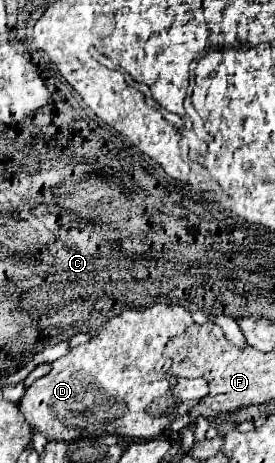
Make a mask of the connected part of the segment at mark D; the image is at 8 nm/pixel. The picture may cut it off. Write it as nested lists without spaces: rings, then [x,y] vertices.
[[[157,303],[147,309],[127,309],[121,315],[111,317],[105,327],[93,335],[87,343],[71,349],[67,355],[51,363],[51,371],[37,379],[21,397],[19,409],[25,415],[25,421],[33,431],[39,431],[47,439],[55,441],[73,441],[77,437],[99,437],[99,435],[125,435],[131,439],[153,439],[159,437],[169,425],[189,415],[193,407],[197,407],[209,385],[205,379],[173,379],[163,371],[161,349],[165,349],[171,337],[185,333],[195,325],[191,311],[181,305]]]

